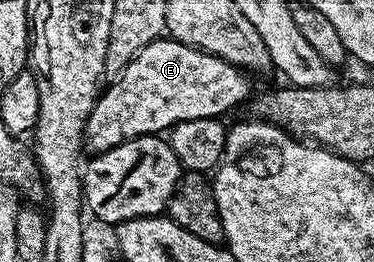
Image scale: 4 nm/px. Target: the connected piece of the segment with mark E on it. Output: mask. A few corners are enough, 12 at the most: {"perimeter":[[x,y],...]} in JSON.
{"perimeter":[[160,37],[89,113],[108,151],[252,98],[248,72]]}

